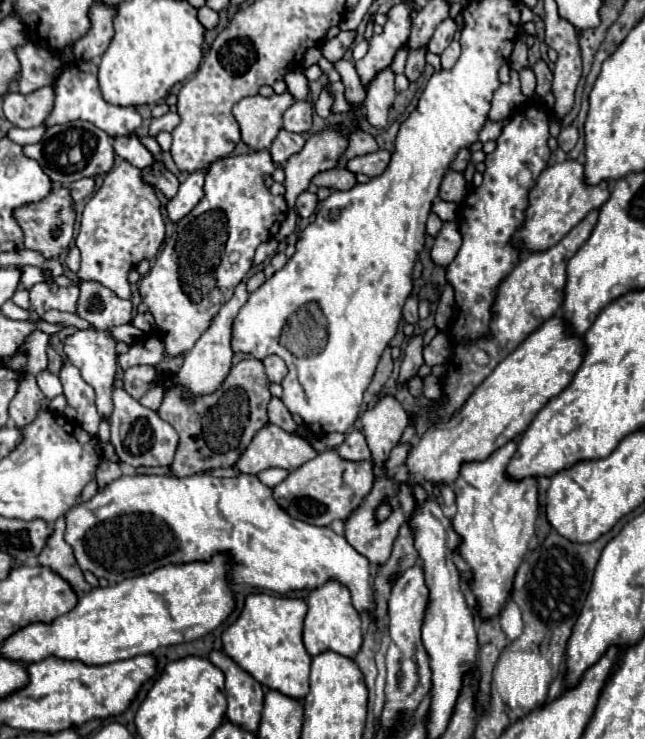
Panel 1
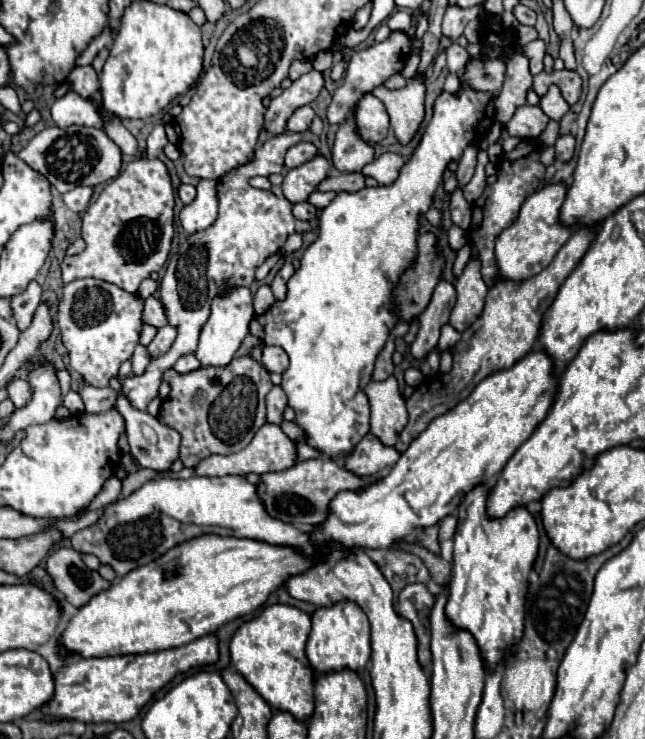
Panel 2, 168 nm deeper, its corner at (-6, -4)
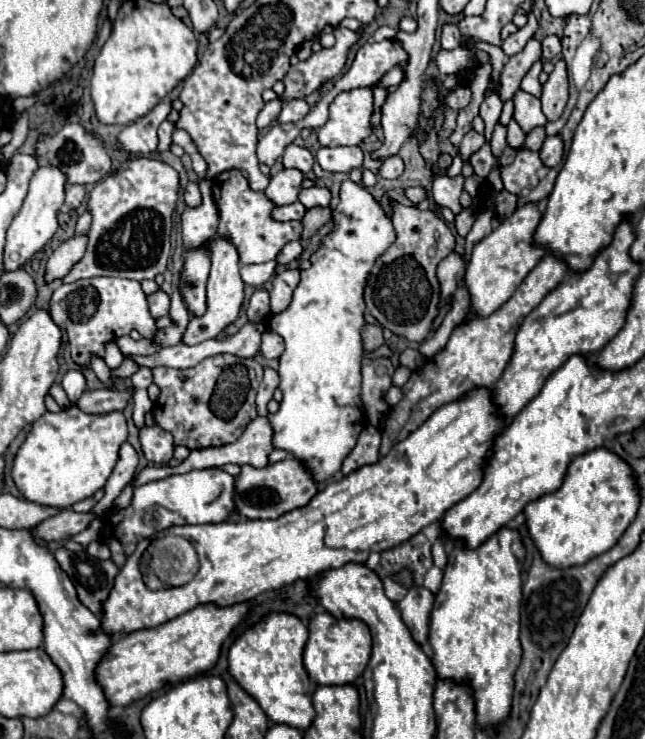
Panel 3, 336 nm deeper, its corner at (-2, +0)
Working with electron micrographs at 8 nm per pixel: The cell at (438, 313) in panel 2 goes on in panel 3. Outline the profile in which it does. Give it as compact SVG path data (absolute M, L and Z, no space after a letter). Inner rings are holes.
M451 252L447 258L443 258L439 262L437 278L439 278L439 284L441 284L441 304L445 304L447 298L457 290L459 282L465 276L465 266L467 266L465 258L457 252Z

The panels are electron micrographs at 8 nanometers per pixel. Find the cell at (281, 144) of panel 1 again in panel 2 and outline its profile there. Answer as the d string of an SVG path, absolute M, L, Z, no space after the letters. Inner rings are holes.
M299 142L299 144L295 144L295 146L291 146L289 150L287 150L287 156L285 156L285 166L291 170L291 168L297 168L297 166L301 166L303 162L307 162L307 160L311 160L313 156L317 154L317 148L311 144L311 142Z

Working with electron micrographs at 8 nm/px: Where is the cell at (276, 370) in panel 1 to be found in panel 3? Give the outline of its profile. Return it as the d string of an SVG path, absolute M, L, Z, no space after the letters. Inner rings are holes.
M271 330L261 336L261 352L265 358L279 358L283 352L283 338Z

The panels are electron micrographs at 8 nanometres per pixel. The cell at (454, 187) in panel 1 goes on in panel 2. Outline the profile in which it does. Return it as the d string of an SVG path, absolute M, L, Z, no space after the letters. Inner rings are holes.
M467 146L465 152L463 152L463 158L459 162L459 168L455 172L459 188L465 188L469 184L473 172L475 172L475 164L477 164L477 148L475 146Z

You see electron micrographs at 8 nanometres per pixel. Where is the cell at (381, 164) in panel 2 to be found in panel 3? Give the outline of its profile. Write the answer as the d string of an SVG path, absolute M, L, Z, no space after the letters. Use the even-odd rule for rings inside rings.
M391 156L381 164L379 176L381 178L399 178L403 174L403 160L399 156Z

